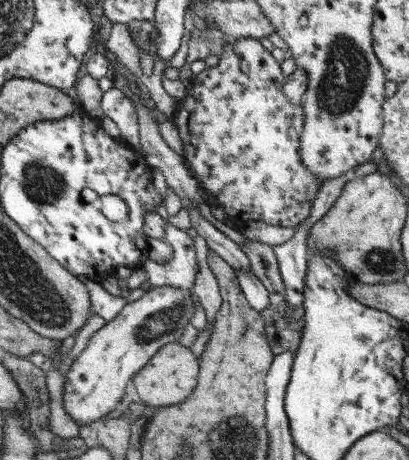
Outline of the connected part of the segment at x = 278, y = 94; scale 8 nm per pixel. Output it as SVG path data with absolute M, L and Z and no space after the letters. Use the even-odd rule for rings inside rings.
M244 37L237 39L234 43L227 43L224 54L219 56L219 59L218 65L206 67L201 73L193 77L187 94L181 98L175 107L173 122L177 126L180 138L182 139L183 155L186 157L187 165L195 172L201 187L209 192L214 204L222 207L231 216L241 218L246 223L252 220L260 220L271 226L295 227L311 216L313 204L315 204L315 200L317 200L317 196L321 192L321 187L324 185L324 182L319 177L315 177L302 161L301 135L305 122L304 108L302 104L293 104L285 96L284 86L287 76L283 74L282 65L273 58L271 51L263 48L263 44L259 42L259 39Z

